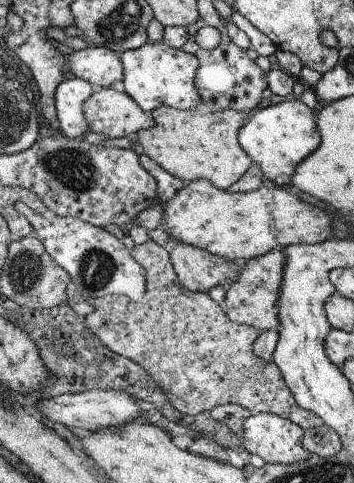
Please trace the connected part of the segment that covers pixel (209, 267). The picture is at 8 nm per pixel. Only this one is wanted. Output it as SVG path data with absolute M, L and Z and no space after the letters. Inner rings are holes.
M175 242L170 255L180 283L193 292L207 293L218 284L227 287L239 274L229 268L228 260L202 248Z

